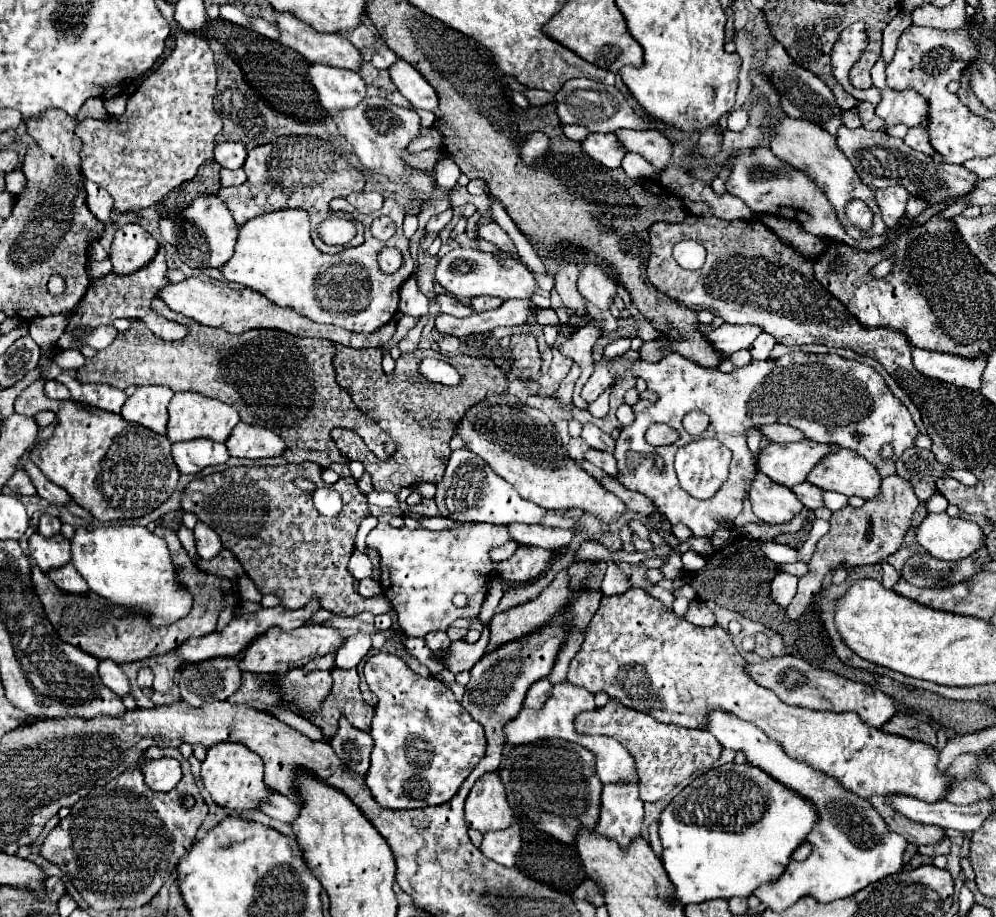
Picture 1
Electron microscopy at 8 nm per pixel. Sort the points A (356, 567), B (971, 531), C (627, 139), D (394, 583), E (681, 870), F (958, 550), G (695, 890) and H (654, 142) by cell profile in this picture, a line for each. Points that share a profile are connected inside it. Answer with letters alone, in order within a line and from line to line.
A
B F
C H
D
E G

